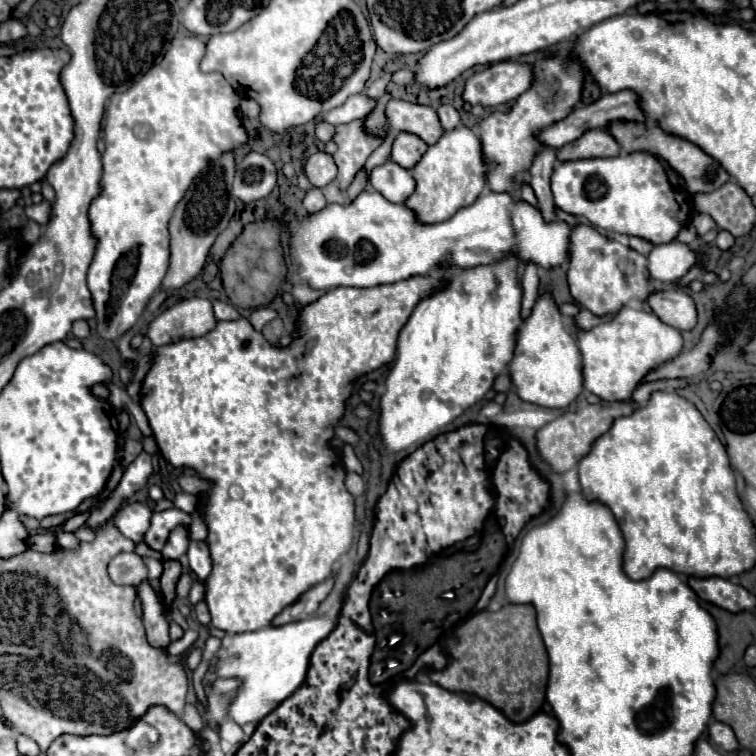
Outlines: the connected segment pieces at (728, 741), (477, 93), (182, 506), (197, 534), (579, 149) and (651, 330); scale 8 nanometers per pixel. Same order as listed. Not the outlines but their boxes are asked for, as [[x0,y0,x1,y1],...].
[[707,722,739,752],[463,62,533,106],[173,494,197,512],[189,512,207,540],[557,128,617,160],[575,306,683,402]]

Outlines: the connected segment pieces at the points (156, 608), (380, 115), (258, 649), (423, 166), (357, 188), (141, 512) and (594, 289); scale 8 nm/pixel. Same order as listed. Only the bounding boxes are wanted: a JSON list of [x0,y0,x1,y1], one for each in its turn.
[[137,582,169,650],[363,94,389,138],[205,616,337,724],[405,126,487,224],[347,169,367,200],[111,502,151,544],[567,224,655,314]]

